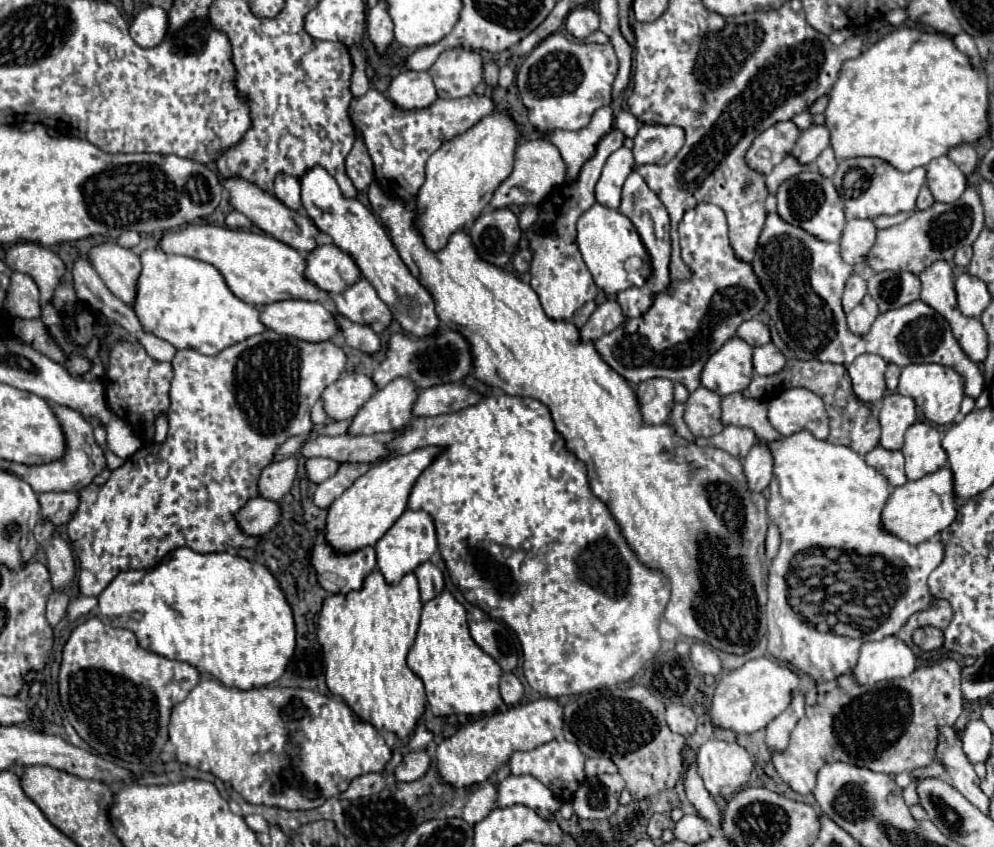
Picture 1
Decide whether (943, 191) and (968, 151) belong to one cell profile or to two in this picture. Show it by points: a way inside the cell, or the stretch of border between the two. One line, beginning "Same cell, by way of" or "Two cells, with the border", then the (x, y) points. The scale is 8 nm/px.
Two cells, with the border (947, 155), (958, 165), (962, 173), (969, 178)

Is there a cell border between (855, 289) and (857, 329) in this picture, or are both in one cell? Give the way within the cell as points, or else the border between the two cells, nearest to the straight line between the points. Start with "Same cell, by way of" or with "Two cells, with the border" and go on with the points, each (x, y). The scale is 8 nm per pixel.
Two cells, with the border (847, 314), (850, 313), (852, 309), (855, 309), (859, 305), (859, 302), (862, 302), (862, 299), (867, 294)

